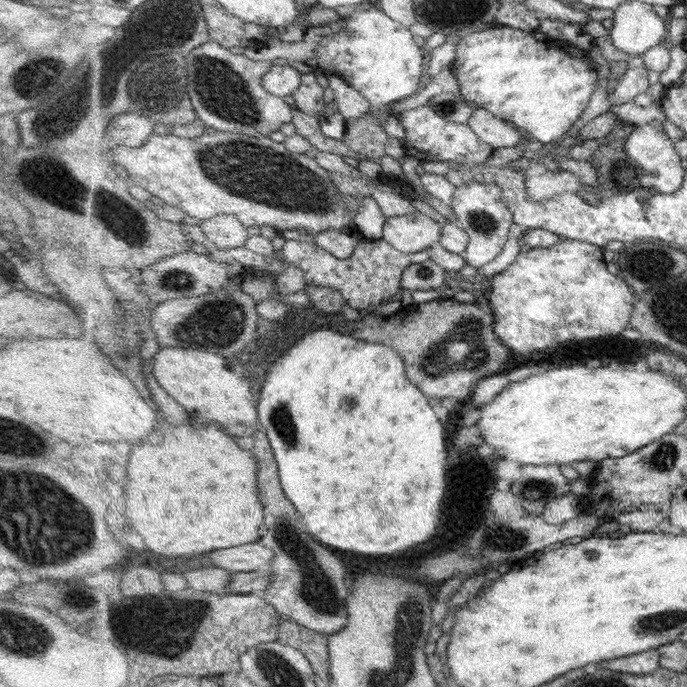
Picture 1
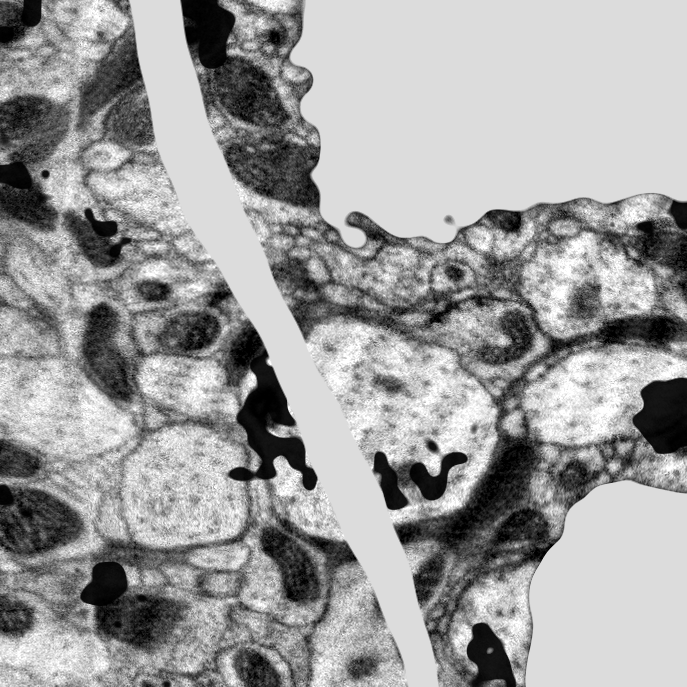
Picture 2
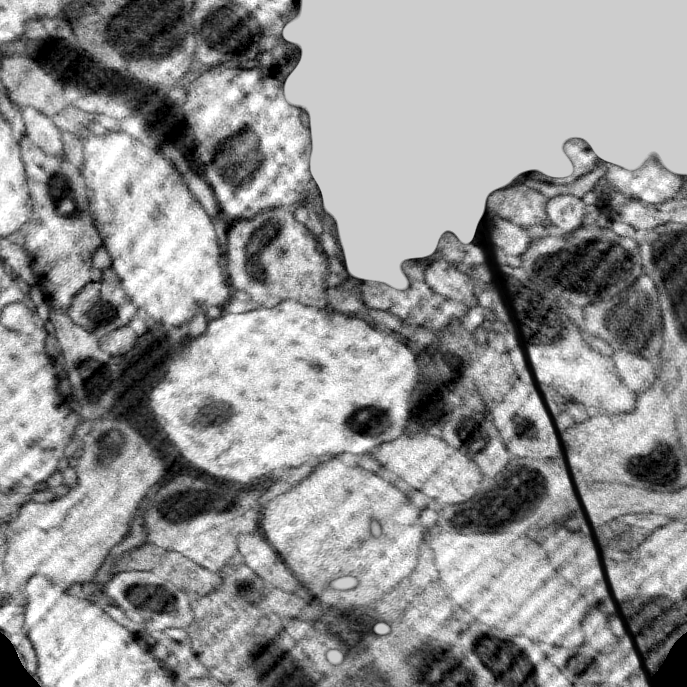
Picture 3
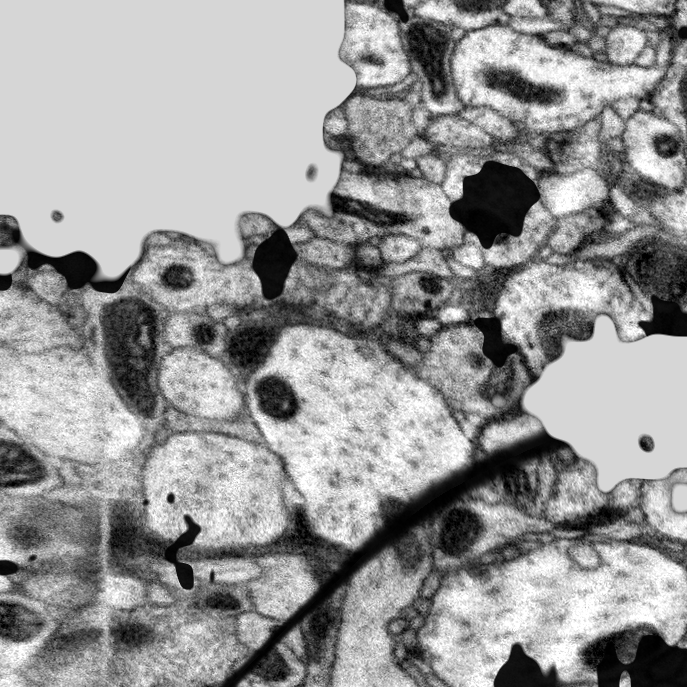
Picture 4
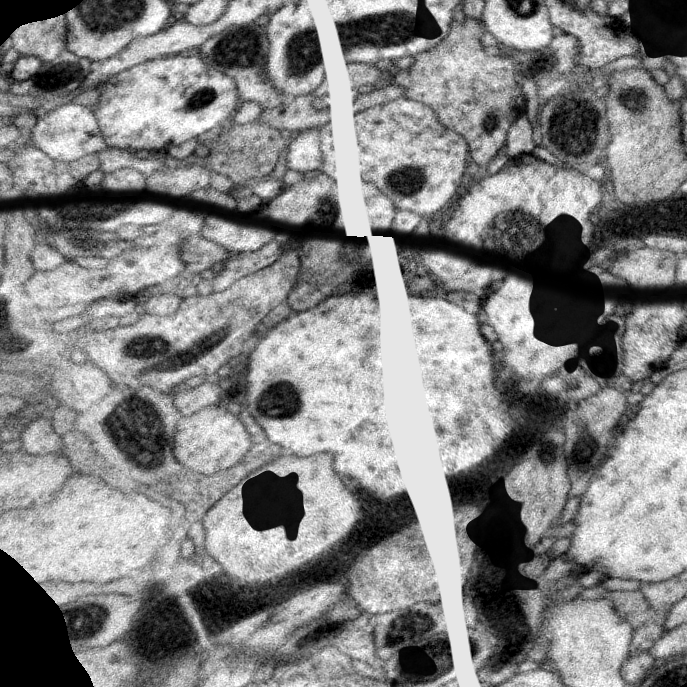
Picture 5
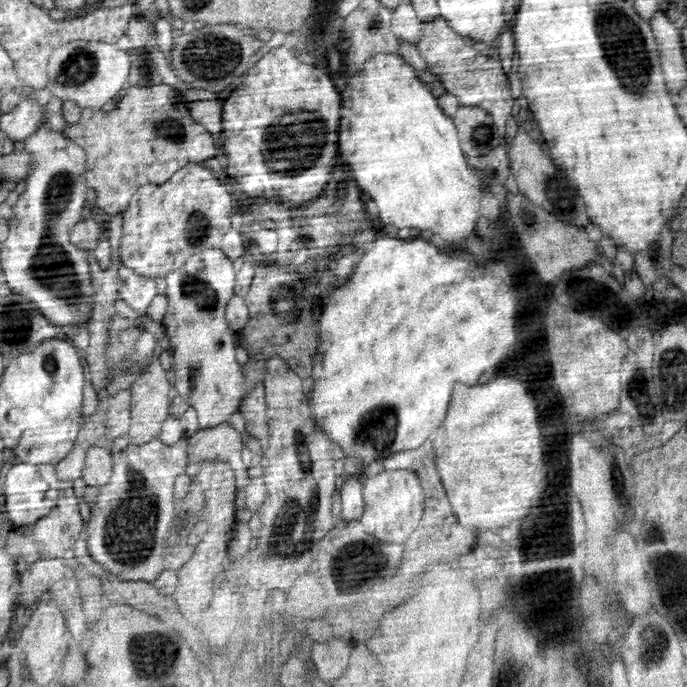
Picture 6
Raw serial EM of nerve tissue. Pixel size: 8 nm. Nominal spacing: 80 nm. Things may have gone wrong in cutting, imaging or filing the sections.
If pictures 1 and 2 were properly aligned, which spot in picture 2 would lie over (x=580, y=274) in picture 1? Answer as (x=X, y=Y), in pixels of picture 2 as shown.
(x=602, y=259)

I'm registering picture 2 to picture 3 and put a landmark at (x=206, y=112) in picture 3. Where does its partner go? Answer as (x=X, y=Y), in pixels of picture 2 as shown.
(x=631, y=304)

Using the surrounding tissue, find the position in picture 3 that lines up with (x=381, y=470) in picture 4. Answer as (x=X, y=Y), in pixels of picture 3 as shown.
(x=261, y=394)

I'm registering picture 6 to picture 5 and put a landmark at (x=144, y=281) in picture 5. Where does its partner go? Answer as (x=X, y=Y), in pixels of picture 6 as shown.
(x=227, y=499)

